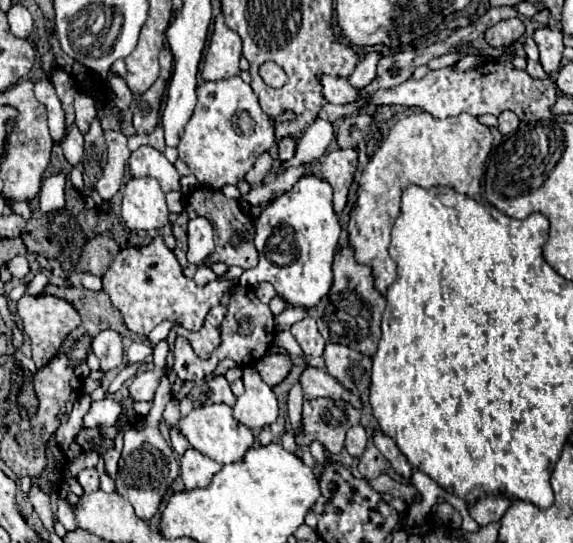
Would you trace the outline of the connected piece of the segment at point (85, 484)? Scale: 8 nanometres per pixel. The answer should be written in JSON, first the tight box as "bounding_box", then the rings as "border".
{"bounding_box":[78,467,100,493],"border":[[[96,467],[80,471],[80,473],[78,473],[78,481],[80,481],[84,493],[92,493],[92,491],[100,489],[100,473],[96,471]]]}

